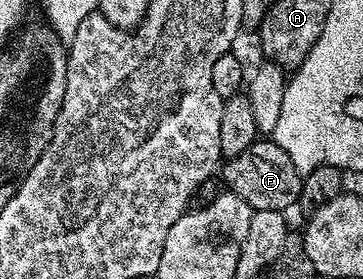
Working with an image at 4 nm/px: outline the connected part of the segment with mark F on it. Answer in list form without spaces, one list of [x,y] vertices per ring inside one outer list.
[[[256,139],[241,155],[230,158],[222,166],[221,180],[228,190],[236,193],[254,211],[287,211],[299,200],[303,178],[299,168],[293,167],[293,161],[274,139]]]

